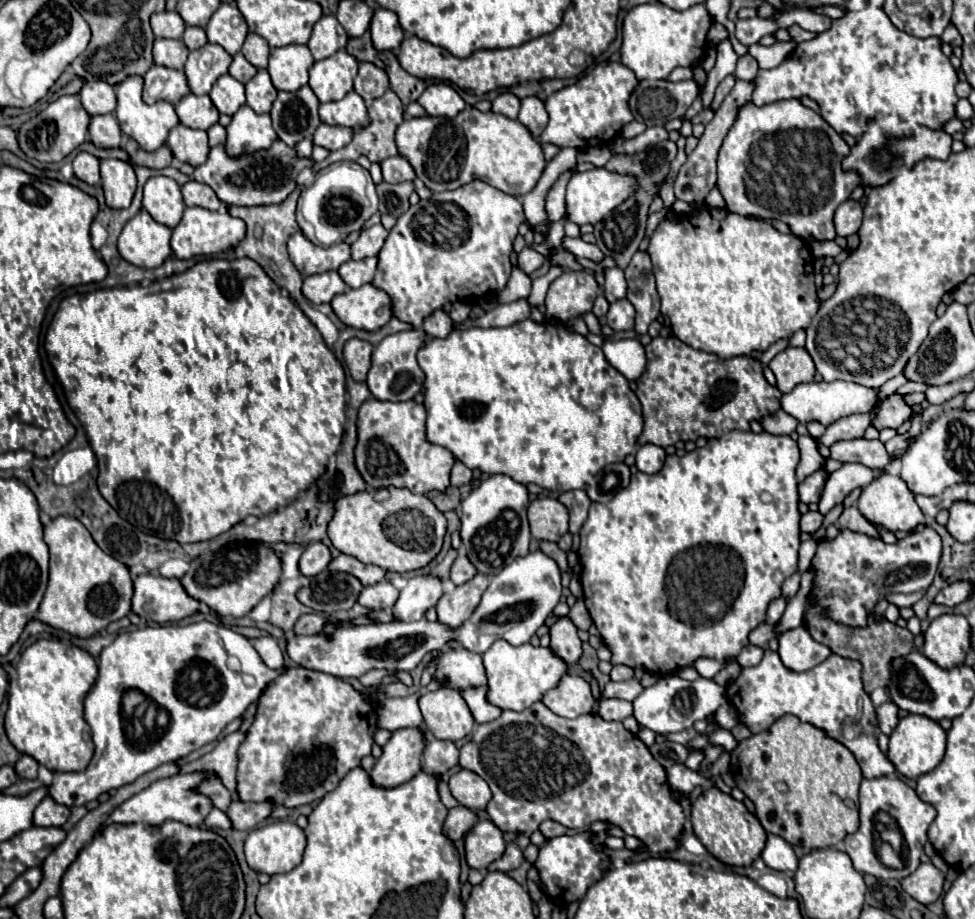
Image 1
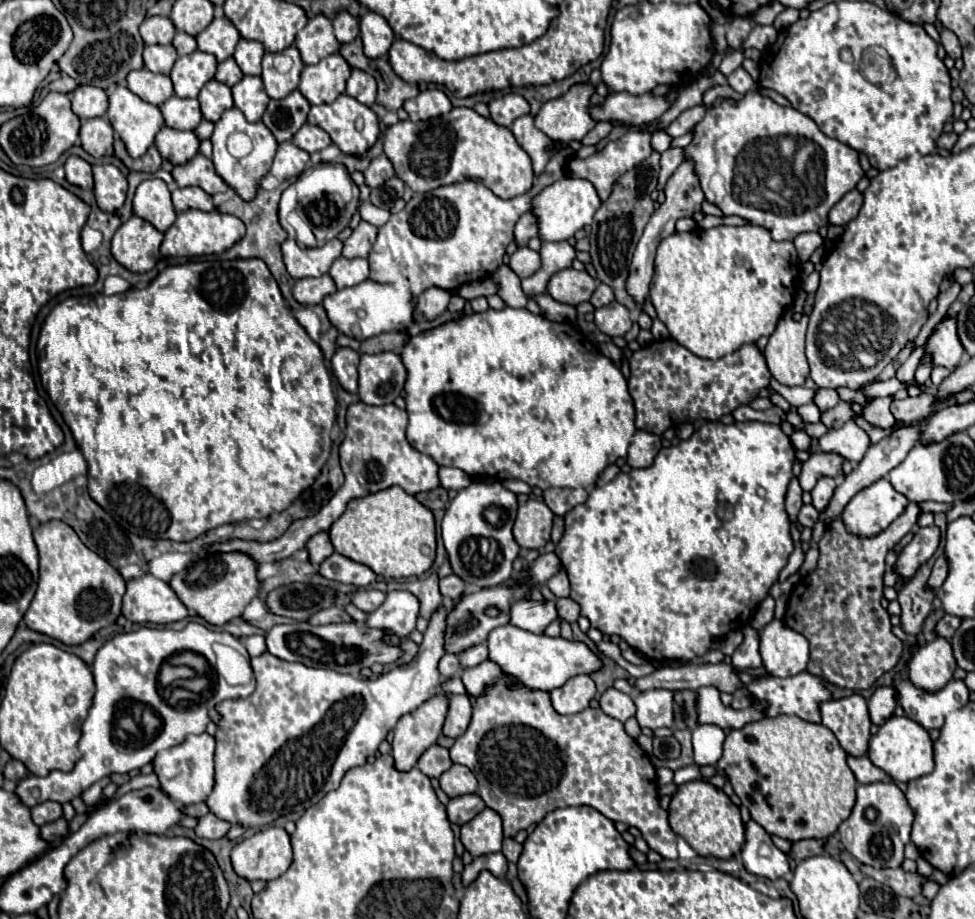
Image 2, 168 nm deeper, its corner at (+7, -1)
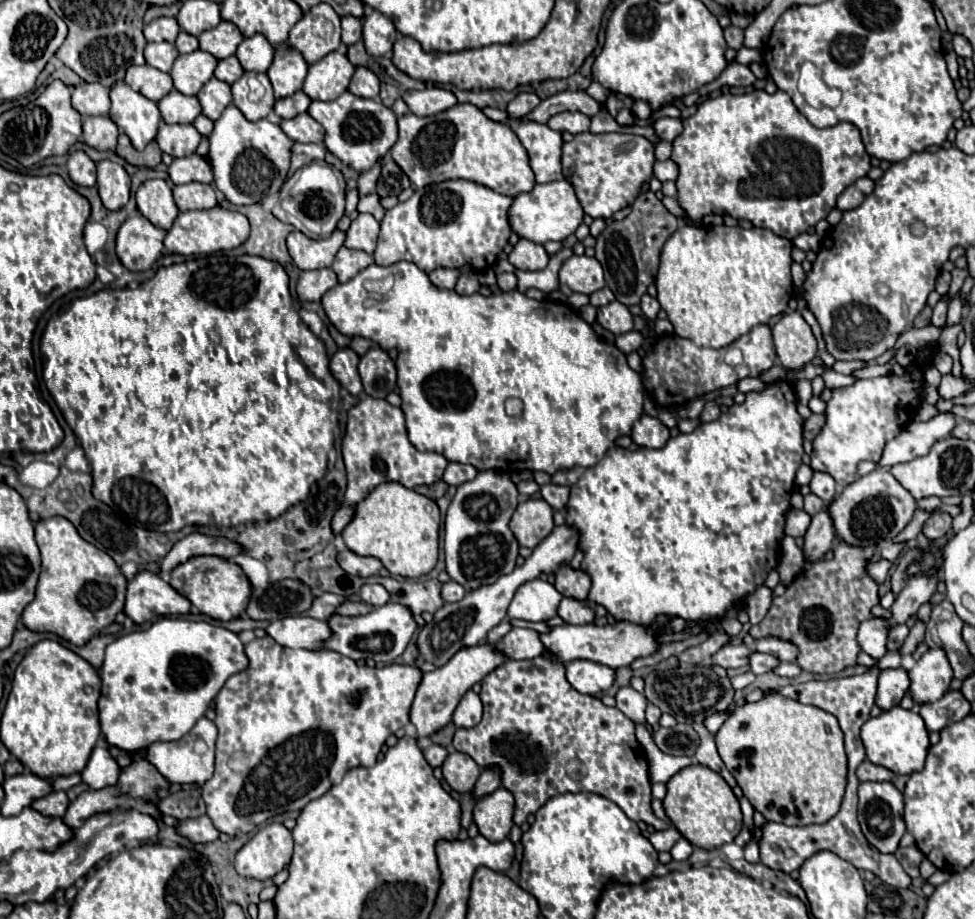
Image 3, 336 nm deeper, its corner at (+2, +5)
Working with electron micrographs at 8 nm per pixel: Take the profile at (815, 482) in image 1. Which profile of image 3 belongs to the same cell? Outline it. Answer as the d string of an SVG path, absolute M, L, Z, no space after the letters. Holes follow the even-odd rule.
M908 375L864 379L850 387L836 389L826 407L826 427L814 439L814 451L810 455L812 471L830 473L838 489L854 483L858 479L856 465L860 461L878 463L884 445L912 421L914 411L922 401L920 391L922 383L912 381Z

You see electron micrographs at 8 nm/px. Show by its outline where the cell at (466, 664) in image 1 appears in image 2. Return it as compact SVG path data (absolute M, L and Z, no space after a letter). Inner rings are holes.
M479 643L479 645L469 647L467 651L463 651L463 653L459 655L459 659L461 659L461 663L463 663L465 667L475 667L475 665L479 665L481 661L485 661L487 655L489 655L489 649L485 649L485 643Z

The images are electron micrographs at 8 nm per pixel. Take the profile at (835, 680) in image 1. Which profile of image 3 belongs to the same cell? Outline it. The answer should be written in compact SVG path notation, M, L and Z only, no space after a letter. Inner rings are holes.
M864 759L858 765L858 769L856 769L856 777L860 781L892 781L894 779L894 773L890 769L886 769L886 767L874 765L868 759Z

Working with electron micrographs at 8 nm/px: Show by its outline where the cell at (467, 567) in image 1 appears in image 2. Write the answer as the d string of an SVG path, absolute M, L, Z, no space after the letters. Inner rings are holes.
M449 575L439 581L439 591L447 601L459 601L465 591L465 583L457 575Z

